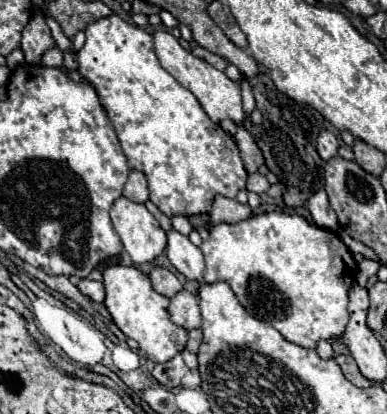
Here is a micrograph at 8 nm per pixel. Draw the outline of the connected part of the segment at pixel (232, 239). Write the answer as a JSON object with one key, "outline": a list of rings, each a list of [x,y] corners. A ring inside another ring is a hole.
{"outline":[[[266,212],[236,224],[212,226],[200,250],[206,260],[204,282],[226,280],[254,318],[274,326],[292,344],[316,348],[318,340],[344,332],[348,288],[356,280],[358,266],[334,232],[312,226],[298,214]]]}

